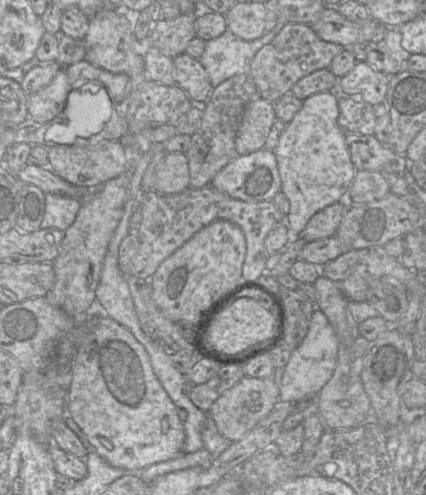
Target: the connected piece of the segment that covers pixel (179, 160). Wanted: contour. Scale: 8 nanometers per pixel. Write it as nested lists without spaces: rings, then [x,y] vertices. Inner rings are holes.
[[[168,152],[153,179],[153,190],[160,194],[180,194],[190,187],[188,158],[182,152]]]

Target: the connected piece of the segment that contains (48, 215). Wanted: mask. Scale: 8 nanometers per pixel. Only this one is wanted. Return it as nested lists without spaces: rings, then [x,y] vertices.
[[[54,193],[45,194],[45,212],[40,228],[57,228],[65,232],[74,222],[82,201]]]

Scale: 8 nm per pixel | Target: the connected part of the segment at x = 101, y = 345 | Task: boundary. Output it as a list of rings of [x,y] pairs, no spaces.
[[[103,313],[88,319],[87,329],[82,331],[79,339],[72,364],[66,413],[78,424],[96,453],[115,468],[141,470],[183,453],[184,422],[179,419],[175,404],[155,375],[144,346],[126,327]]]

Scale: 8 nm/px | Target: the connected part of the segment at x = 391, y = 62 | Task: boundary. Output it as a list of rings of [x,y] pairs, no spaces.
[[[387,28],[384,38],[378,42],[362,42],[368,43],[368,53],[366,62],[376,70],[393,76],[405,68],[405,64],[410,57],[410,53],[402,46],[402,35],[397,28]]]

